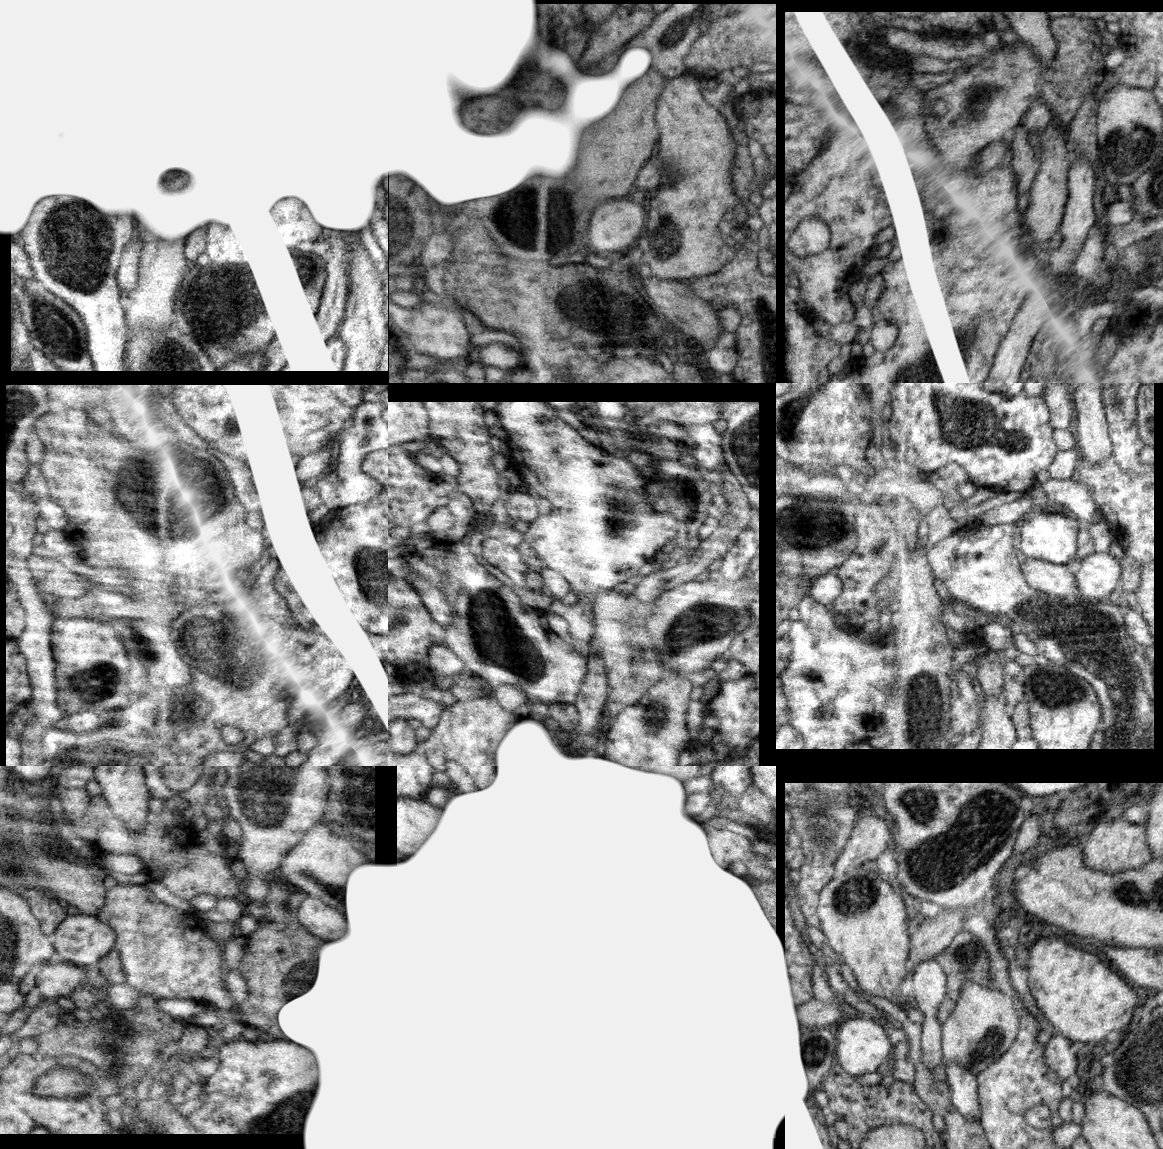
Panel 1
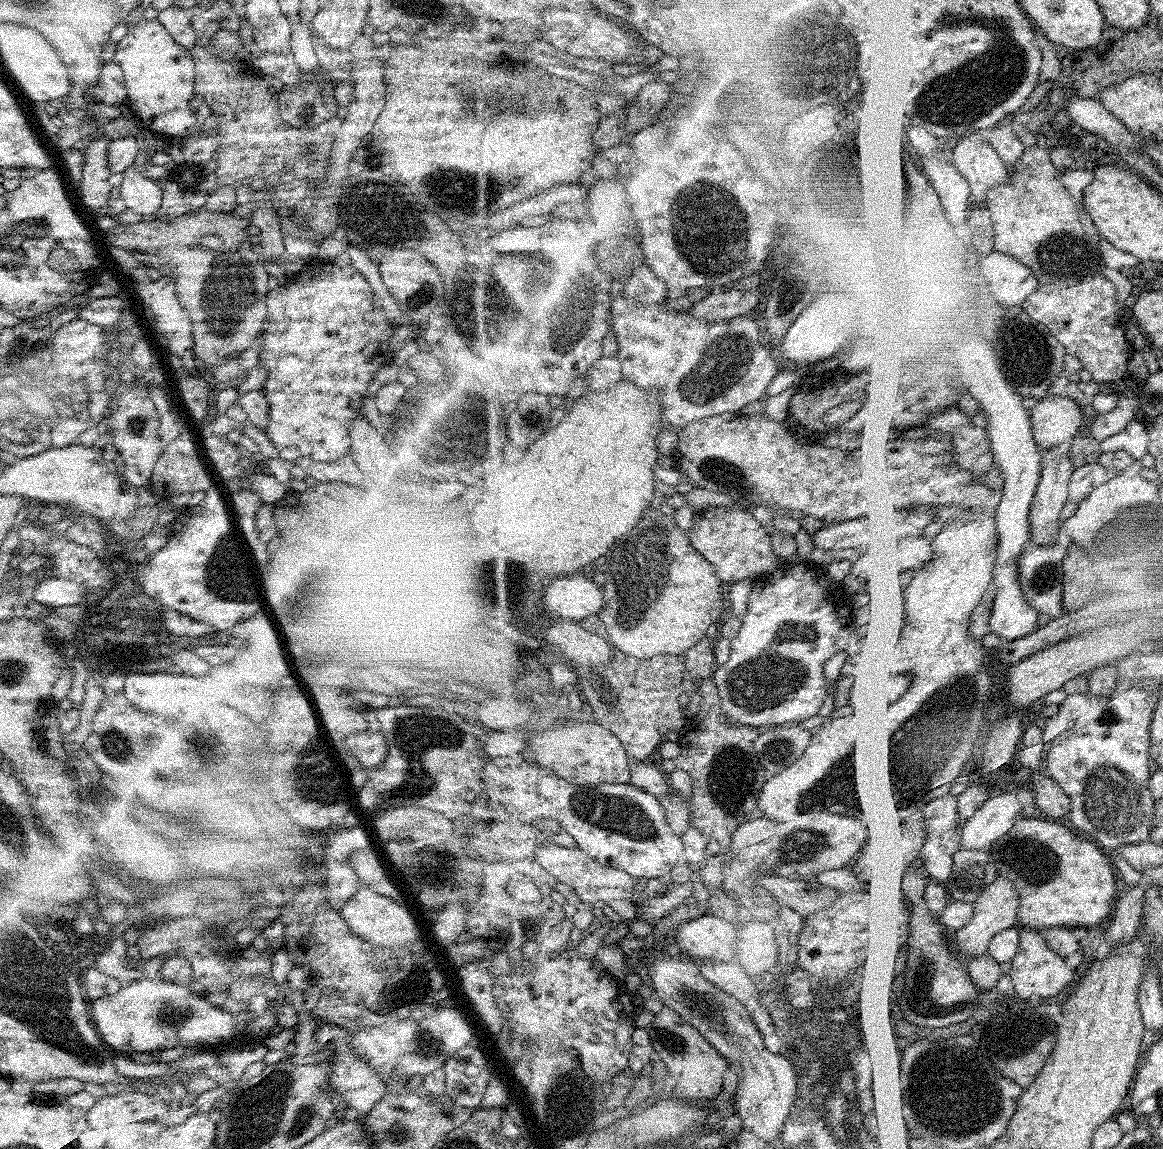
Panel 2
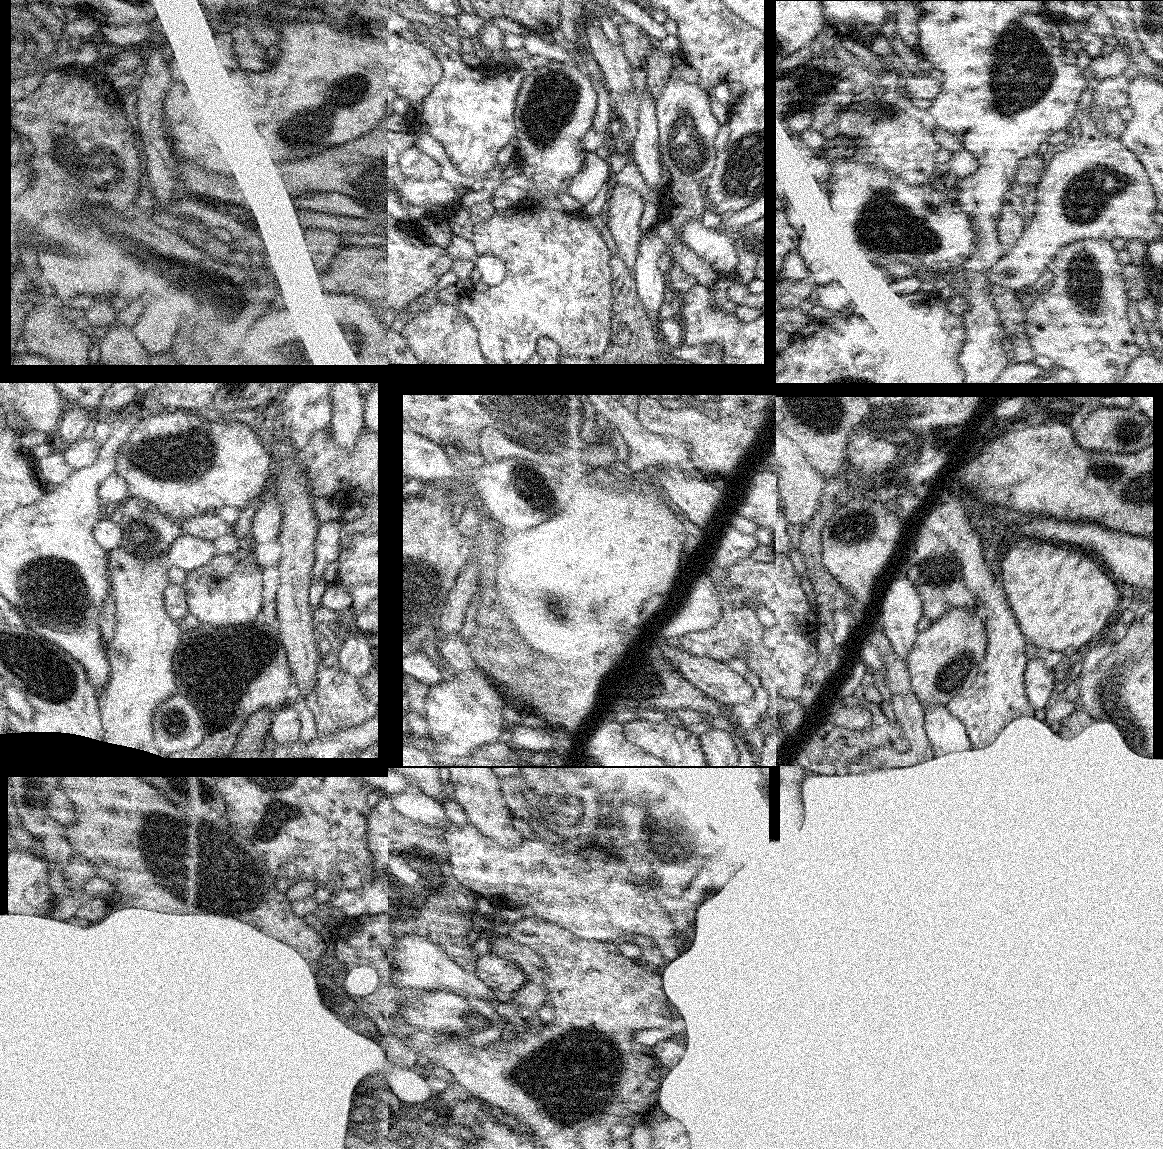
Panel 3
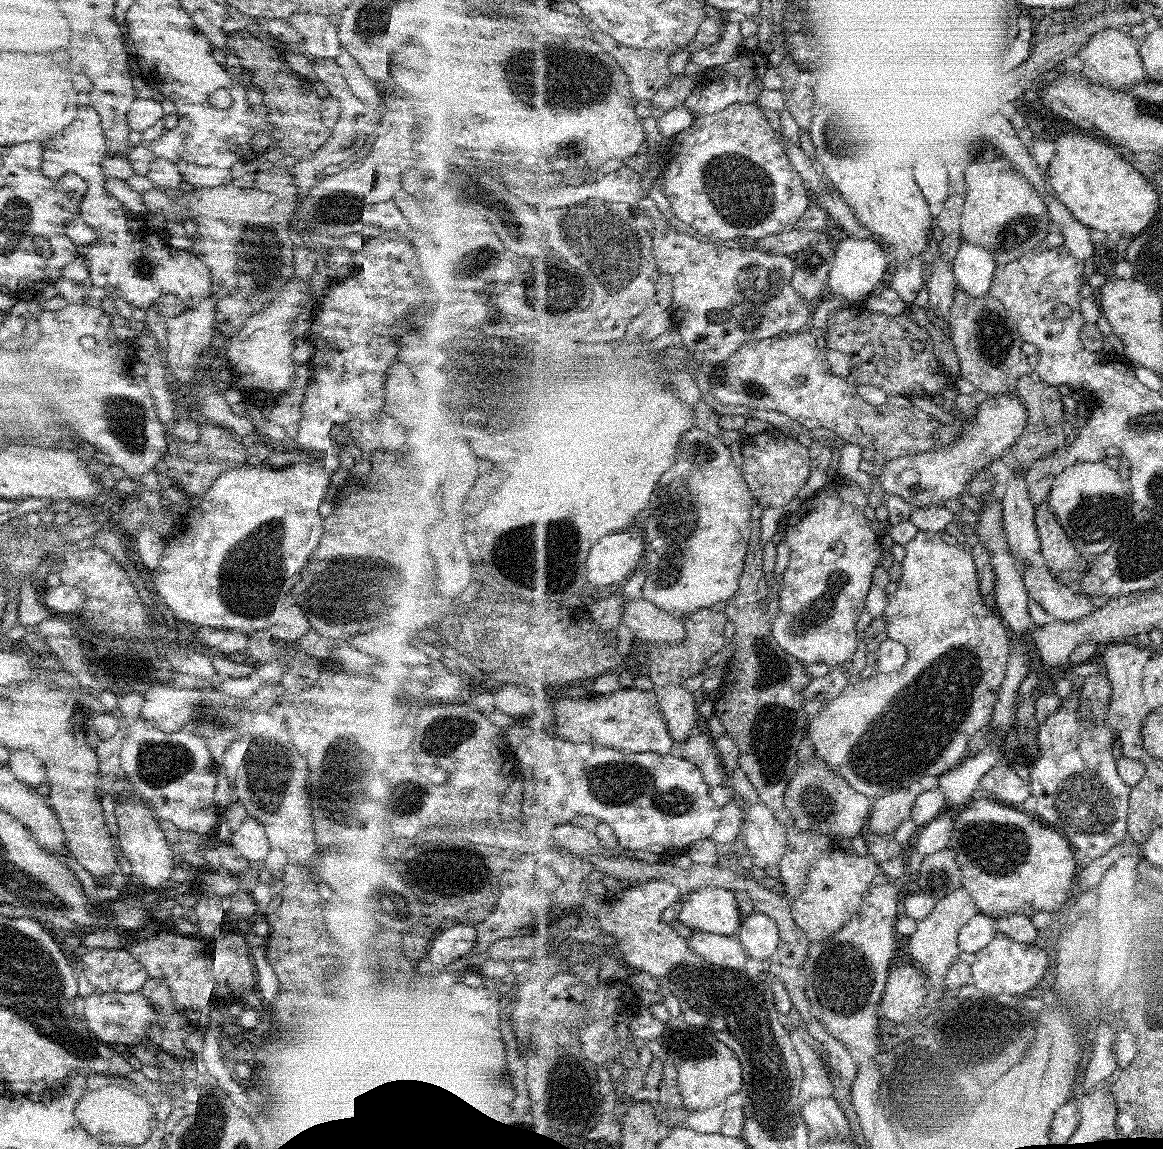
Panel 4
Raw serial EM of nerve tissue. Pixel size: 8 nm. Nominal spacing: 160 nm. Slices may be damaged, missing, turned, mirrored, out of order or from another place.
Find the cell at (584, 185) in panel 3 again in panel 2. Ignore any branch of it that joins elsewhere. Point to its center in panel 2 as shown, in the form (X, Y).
(893, 759)

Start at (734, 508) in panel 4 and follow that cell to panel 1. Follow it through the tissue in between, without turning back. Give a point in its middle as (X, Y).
(683, 237)

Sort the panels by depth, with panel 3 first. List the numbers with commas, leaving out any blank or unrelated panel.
3, 1, 4, 2

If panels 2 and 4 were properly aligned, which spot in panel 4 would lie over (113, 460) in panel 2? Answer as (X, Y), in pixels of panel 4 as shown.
(110, 459)

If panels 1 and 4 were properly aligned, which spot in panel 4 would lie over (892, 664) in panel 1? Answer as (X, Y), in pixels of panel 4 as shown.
(529, 1023)

